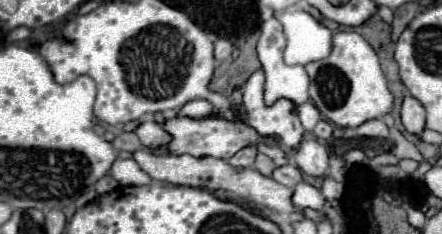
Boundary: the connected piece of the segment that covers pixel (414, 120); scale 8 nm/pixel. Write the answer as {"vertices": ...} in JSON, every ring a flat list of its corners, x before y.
{"vertices":[[406,94,402,102,402,124,412,134,420,134,426,124,426,112,422,104,410,94]]}

